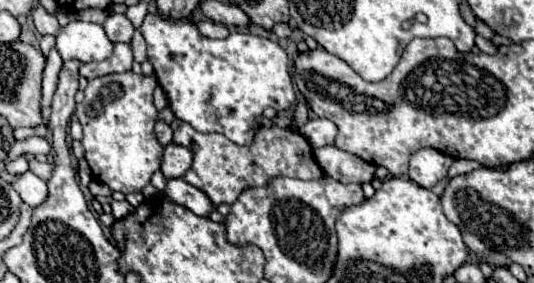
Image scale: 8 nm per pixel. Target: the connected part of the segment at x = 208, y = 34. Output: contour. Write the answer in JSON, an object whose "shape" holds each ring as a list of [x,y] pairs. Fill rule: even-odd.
{"shape":[[[201,20],[201,22],[195,22],[197,30],[201,36],[205,38],[225,38],[229,36],[229,28],[223,26],[223,24],[217,24],[217,22],[211,22],[211,20]]]}

